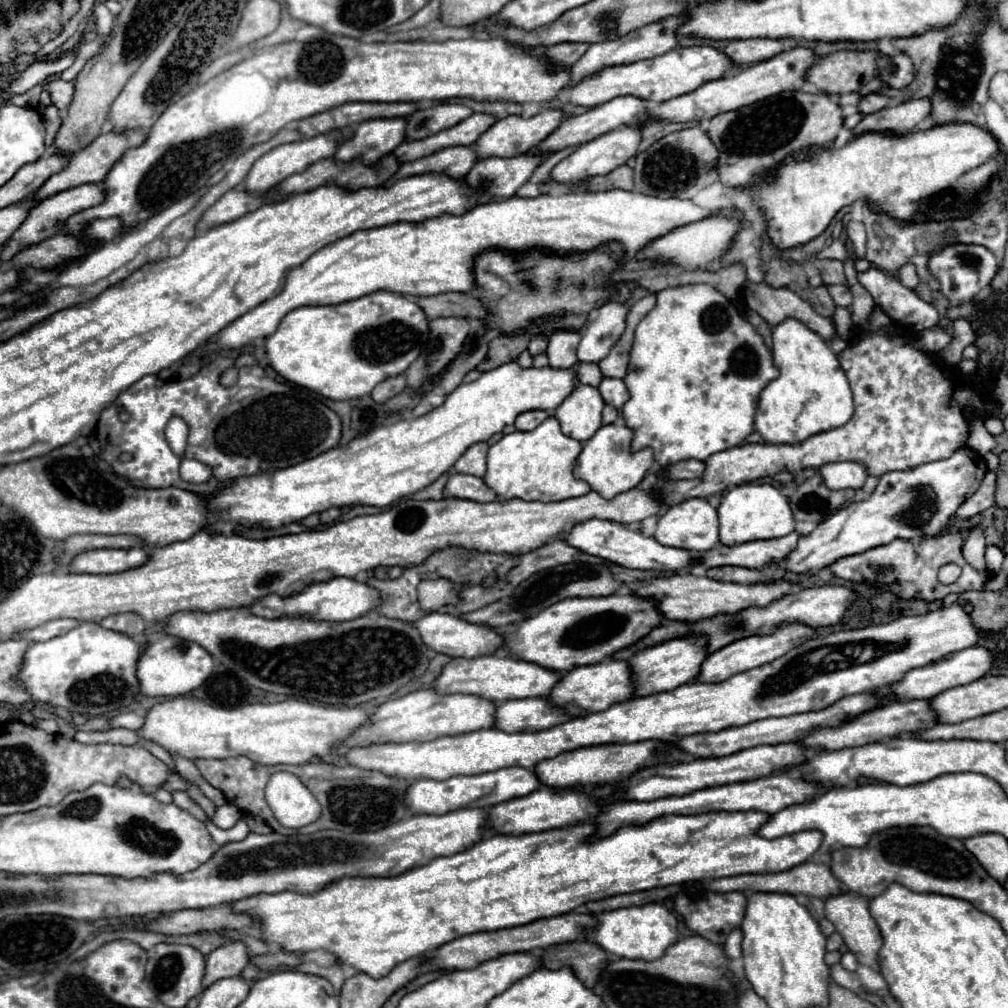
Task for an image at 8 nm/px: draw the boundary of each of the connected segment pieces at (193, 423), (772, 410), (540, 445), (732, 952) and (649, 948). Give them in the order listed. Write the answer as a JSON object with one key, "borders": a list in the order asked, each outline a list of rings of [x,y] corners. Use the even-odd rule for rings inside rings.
{"borders":[[[[218,355],[206,367],[202,367],[198,375],[184,379],[184,381],[172,379],[172,381],[166,381],[164,385],[156,385],[158,381],[156,375],[142,377],[128,391],[120,393],[120,397],[100,415],[96,437],[104,445],[102,459],[108,461],[118,475],[134,481],[140,487],[178,487],[178,489],[192,491],[196,495],[208,495],[220,489],[224,481],[230,481],[234,477],[258,475],[264,471],[284,469],[284,467],[302,463],[310,457],[316,457],[318,453],[324,453],[326,449],[332,449],[338,445],[340,435],[342,435],[342,421],[328,405],[320,401],[318,393],[308,391],[294,383],[280,383],[276,379],[270,379],[260,365],[240,367],[238,383],[234,387],[222,387],[218,379],[232,365],[234,365],[234,359]],[[244,389],[250,389],[248,397],[242,393]],[[172,417],[182,417],[190,427],[188,447],[186,447],[184,457],[196,459],[212,469],[212,477],[206,483],[186,483],[180,479],[178,467],[182,459],[172,453],[164,437],[166,423]]],[[[794,319],[776,325],[772,339],[774,365],[780,375],[760,393],[756,431],[762,439],[772,445],[796,445],[816,433],[846,425],[854,413],[852,391],[846,373],[828,343]]],[[[548,417],[534,431],[514,431],[504,435],[488,451],[488,471],[484,475],[486,485],[498,493],[500,499],[524,499],[524,501],[564,501],[580,497],[590,491],[590,485],[572,475],[574,461],[582,451],[582,443],[564,435],[556,417]]],[[[734,929],[730,935],[728,935],[728,939],[726,939],[726,943],[724,943],[724,949],[726,949],[726,957],[730,957],[730,959],[738,959],[740,955],[742,955],[742,929]]],[[[648,903],[642,907],[626,907],[610,913],[598,915],[598,927],[588,931],[588,939],[598,943],[606,953],[626,959],[656,961],[670,945],[678,941],[678,919],[658,903]]]]}

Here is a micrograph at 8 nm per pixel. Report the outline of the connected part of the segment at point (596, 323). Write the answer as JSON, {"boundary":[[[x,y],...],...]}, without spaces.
{"boundary":[[[608,301],[592,309],[578,345],[578,361],[598,363],[618,343],[626,329],[628,307],[620,301]]]}

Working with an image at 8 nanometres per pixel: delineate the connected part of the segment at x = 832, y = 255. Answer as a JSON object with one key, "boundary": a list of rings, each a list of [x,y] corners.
{"boundary":[[[840,238],[833,240],[832,244],[825,247],[817,255],[818,259],[835,259],[844,262],[847,258],[847,252]]]}

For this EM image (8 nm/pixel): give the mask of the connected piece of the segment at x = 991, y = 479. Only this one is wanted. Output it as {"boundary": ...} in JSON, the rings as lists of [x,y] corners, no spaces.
{"boundary":[[[986,471],[980,489],[968,497],[958,509],[956,509],[956,517],[972,517],[988,507],[994,507],[994,490],[996,487],[996,473],[994,471]]]}

